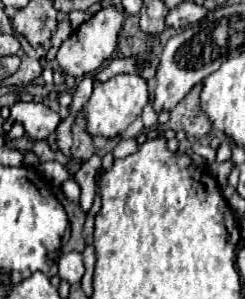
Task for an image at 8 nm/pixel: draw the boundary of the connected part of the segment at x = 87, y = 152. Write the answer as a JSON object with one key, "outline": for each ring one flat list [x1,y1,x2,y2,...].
{"outline":[[79,112,77,118,75,118,75,124,73,124,73,148,71,148,71,158,85,162,93,152,95,152,93,140,91,140,91,136,89,136,87,130,85,130,85,116,83,116,83,112]]}

